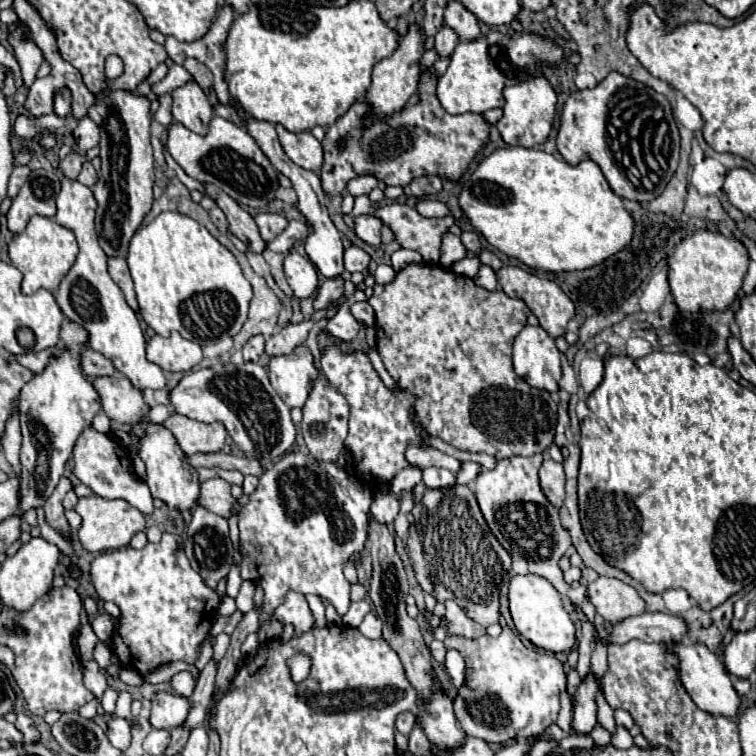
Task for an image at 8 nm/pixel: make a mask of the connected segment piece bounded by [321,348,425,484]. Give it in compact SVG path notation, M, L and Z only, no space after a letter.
M327 348L321 354L321 370L351 406L349 436L345 440L345 446L353 454L353 462L349 464L347 472L365 484L369 484L365 478L367 474L373 476L373 484L391 480L399 470L409 466L409 462L405 460L407 442L413 440L417 444L423 444L421 434L425 430L417 420L409 418L411 414L415 414L413 396L401 388L389 390L363 352L343 354L337 348Z

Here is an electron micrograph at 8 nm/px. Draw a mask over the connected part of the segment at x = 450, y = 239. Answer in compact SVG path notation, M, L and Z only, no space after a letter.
M447 234L443 238L443 246L441 246L441 266L451 266L459 260L463 260L467 254L465 246L461 246L461 238L455 234Z

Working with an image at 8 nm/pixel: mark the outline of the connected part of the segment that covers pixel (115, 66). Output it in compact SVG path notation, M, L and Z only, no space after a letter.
M115 54L107 56L107 60L105 60L105 78L111 82L111 80L115 80L121 74L123 74L123 62L121 62L121 58L115 56Z

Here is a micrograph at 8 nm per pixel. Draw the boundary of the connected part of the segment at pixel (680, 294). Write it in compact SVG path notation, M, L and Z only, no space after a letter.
M699 230L675 246L669 262L669 284L677 306L685 312L727 310L741 290L749 266L749 254L741 240L727 238L719 230Z

